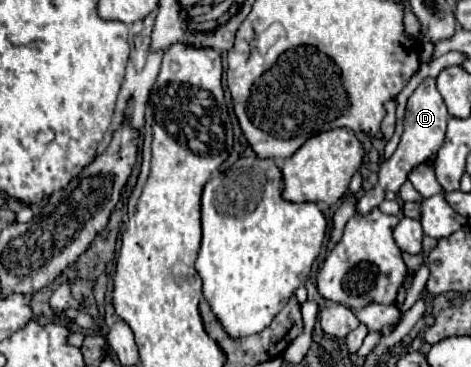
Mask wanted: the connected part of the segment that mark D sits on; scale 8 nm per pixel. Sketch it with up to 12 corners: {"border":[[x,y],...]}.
{"border":[[435,79],[407,101],[397,151],[359,199],[367,213],[398,193],[409,171],[433,161],[445,139],[447,107]]}

